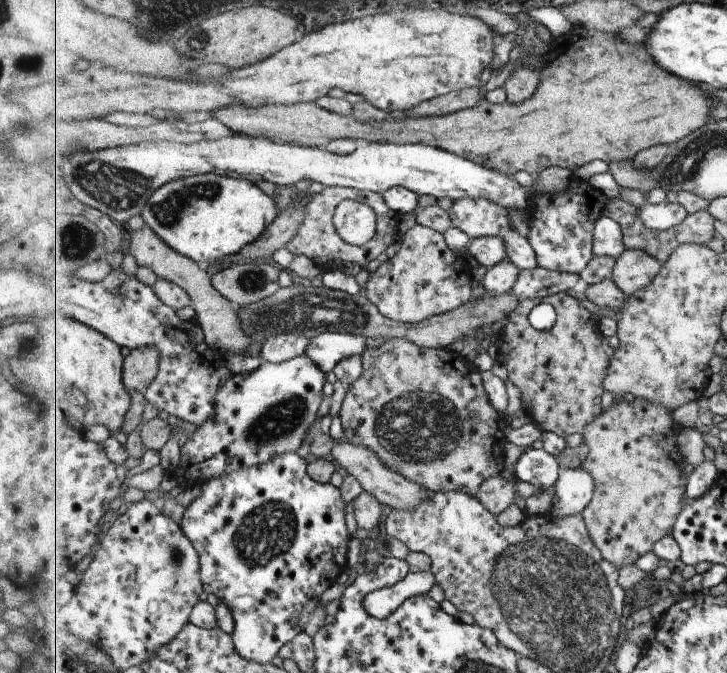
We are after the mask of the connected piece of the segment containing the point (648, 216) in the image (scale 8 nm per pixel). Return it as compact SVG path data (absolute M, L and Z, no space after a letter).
M646 202L645 206L637 208L637 217L643 219L643 222L655 230L666 231L679 226L690 212L679 202L662 202L654 205Z

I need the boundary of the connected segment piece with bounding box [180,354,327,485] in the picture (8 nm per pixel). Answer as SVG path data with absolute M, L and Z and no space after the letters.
M307 354L281 363L263 362L250 374L233 374L217 393L216 416L199 428L190 430L182 445L180 464L189 472L189 478L197 476L195 483L201 485L209 479L223 477L230 471L259 466L276 456L297 452L303 446L311 425L317 420L325 395L325 378L325 372Z

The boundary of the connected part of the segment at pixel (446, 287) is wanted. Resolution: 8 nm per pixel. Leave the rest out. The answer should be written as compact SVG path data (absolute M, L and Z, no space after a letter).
M416 224L406 232L401 250L391 260L384 262L377 272L370 274L364 287L368 299L374 302L385 316L404 323L417 323L429 317L436 317L459 309L461 305L471 301L475 278L476 275L469 266L469 262L465 257L459 256L451 250L443 233L428 226Z

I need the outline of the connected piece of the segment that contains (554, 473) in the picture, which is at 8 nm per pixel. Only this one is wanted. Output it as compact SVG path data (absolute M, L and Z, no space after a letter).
M530 447L519 457L514 472L519 480L534 484L544 491L555 486L562 470L556 456L544 448Z

